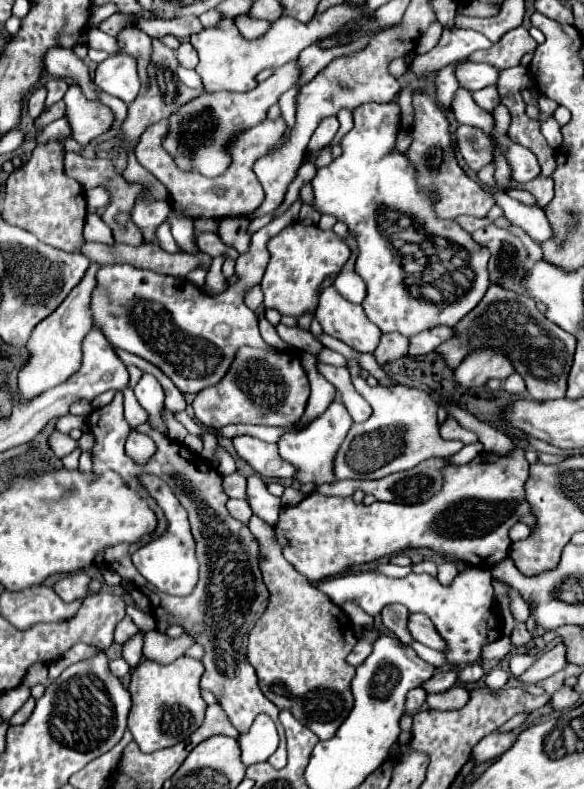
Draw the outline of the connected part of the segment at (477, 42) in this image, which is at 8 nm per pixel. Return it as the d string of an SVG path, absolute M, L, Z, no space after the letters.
M444 28L440 42L428 52L414 58L412 68L418 76L438 72L450 62L464 60L468 54L476 50L490 48L492 42L476 30L460 30L460 28Z

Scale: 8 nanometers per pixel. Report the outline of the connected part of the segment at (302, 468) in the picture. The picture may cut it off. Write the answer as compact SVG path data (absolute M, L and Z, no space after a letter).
M332 402L326 408L326 412L322 416L318 416L316 420L312 420L304 430L300 430L296 434L284 434L278 440L280 456L298 468L296 478L300 482L316 482L316 484L334 482L336 478L332 474L332 460L334 460L336 450L340 448L342 440L346 438L350 426L352 426L352 418L346 412L346 408L340 402Z

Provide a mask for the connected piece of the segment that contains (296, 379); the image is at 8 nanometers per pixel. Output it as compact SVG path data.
M242 348L238 350L226 378L216 386L202 390L192 402L196 420L208 428L228 424L266 424L288 426L300 420L310 396L306 372L300 364L300 352L278 352Z

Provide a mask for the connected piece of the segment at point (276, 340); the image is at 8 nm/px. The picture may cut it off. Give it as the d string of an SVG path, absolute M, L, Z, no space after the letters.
M259 318L259 330L263 340L270 346L278 349L285 350L291 349L293 347L287 345L279 336L276 331L276 328L265 318Z

